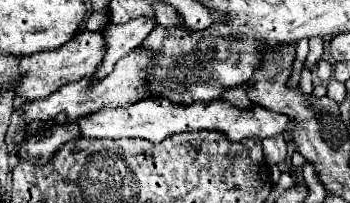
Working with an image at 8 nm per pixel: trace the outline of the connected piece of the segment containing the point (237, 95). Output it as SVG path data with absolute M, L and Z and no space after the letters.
M242 87L228 89L228 101L234 103L236 107L250 107L252 105L252 103L248 103L248 99L244 99L244 89Z

